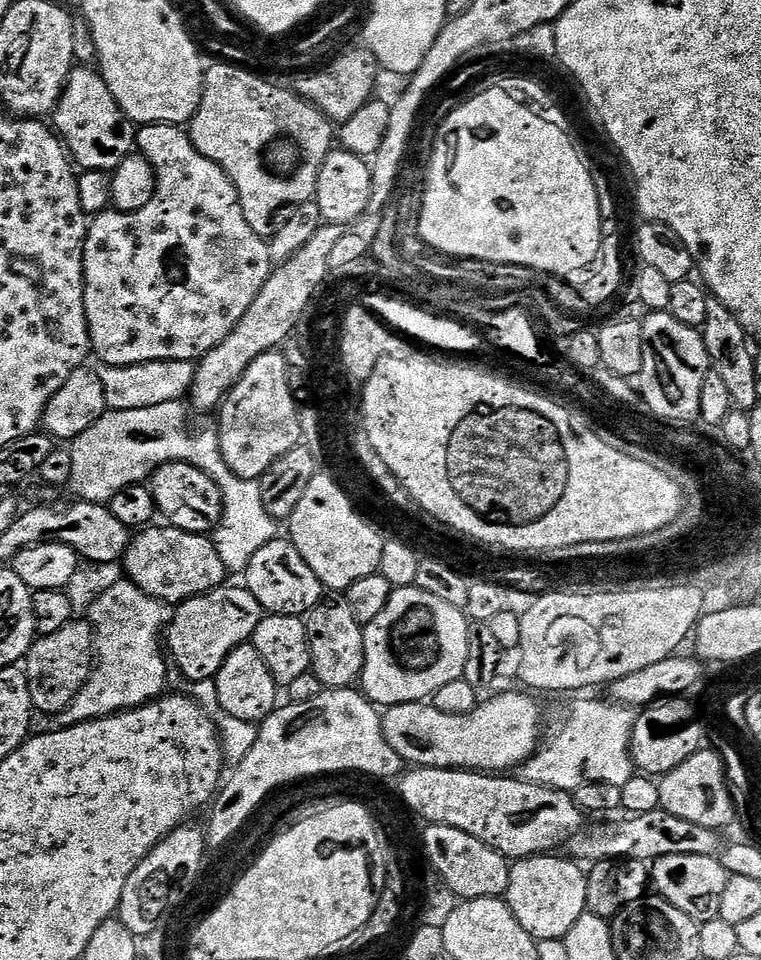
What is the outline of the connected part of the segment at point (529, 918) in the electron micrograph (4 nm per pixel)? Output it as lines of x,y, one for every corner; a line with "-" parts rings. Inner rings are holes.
560,854
525,856
510,867
510,882
506,899
514,918
533,940
564,939
565,934
582,918
587,909
586,886
588,878
585,869
577,861

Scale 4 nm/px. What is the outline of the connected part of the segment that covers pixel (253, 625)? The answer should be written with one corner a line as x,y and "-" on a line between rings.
228,587
212,588
206,594
184,600
175,605
171,613
166,629
166,652
178,662
179,669
190,680
215,680
218,670
222,670
222,662
226,662
226,658
238,646
251,641
254,630
258,630
258,622
266,615
258,598
254,598
248,588

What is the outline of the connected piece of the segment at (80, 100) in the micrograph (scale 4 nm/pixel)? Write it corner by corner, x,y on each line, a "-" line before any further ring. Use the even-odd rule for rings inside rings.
92,66
73,67
50,120
71,159
84,170
111,173
113,168
133,155
135,148
132,147
138,144
137,125
124,115
103,76

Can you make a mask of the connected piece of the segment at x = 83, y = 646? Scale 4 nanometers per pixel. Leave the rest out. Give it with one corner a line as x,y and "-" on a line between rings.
74,618
62,630
46,634
32,642
22,667
28,685
32,707
38,712
60,712
82,690
84,683
92,677
94,667
94,633
87,619

